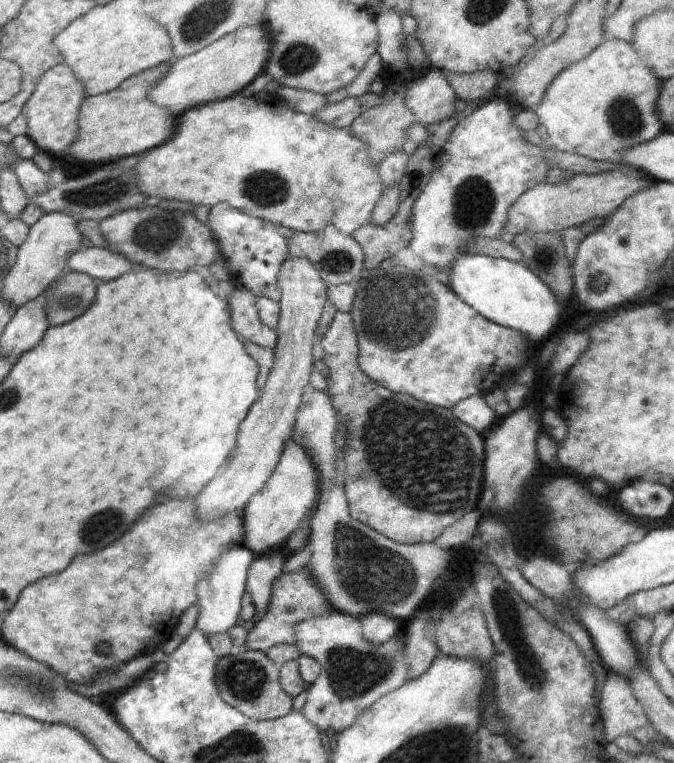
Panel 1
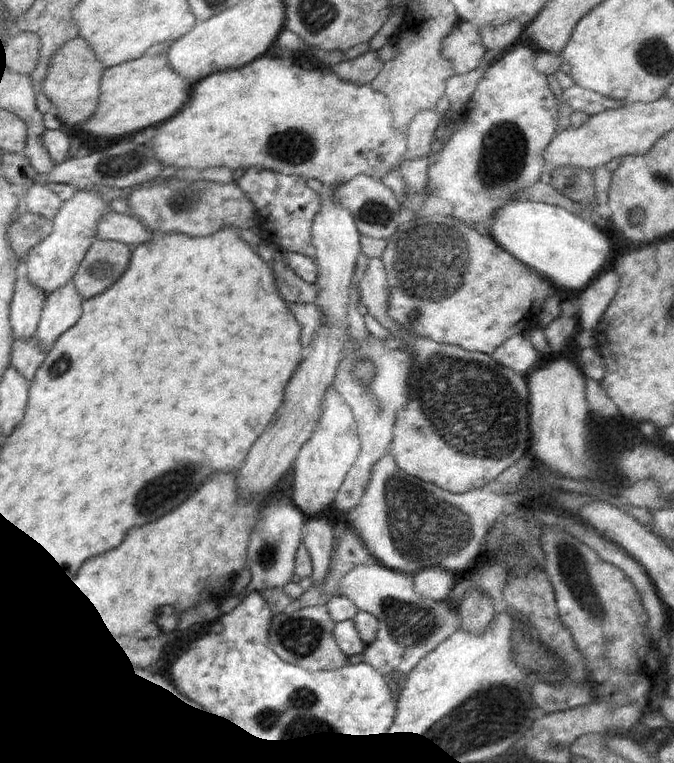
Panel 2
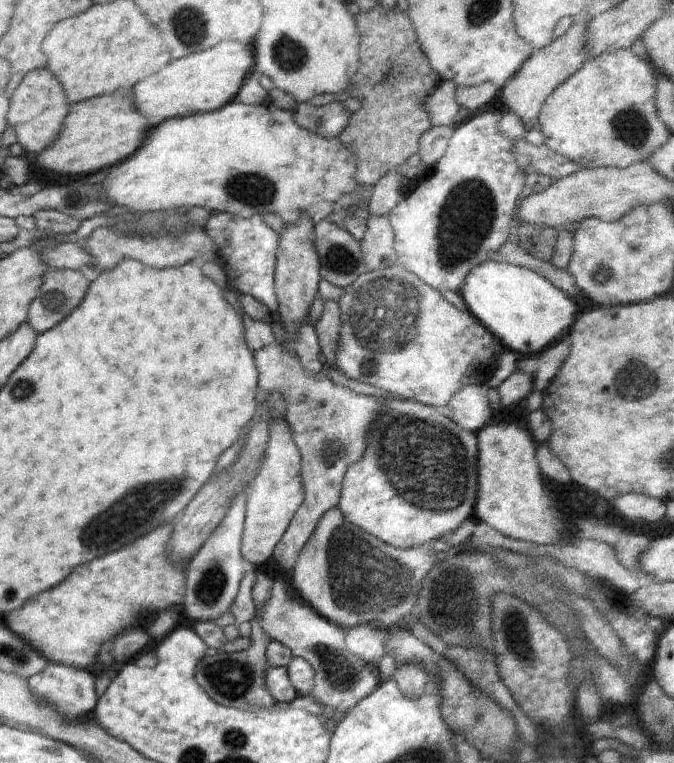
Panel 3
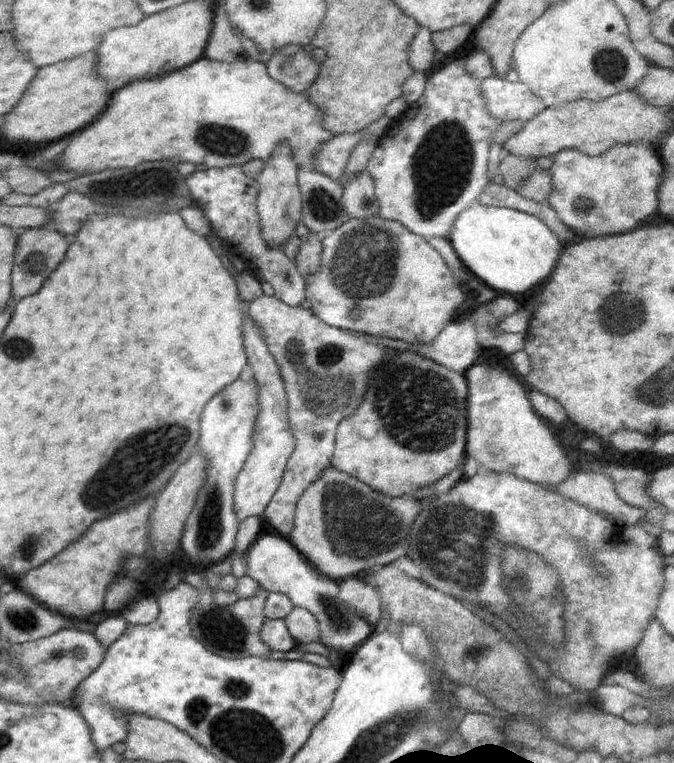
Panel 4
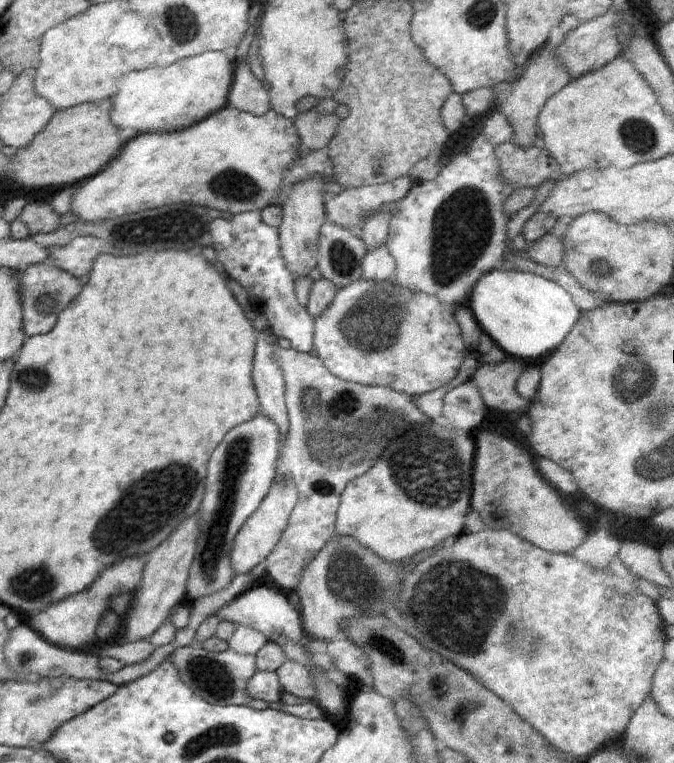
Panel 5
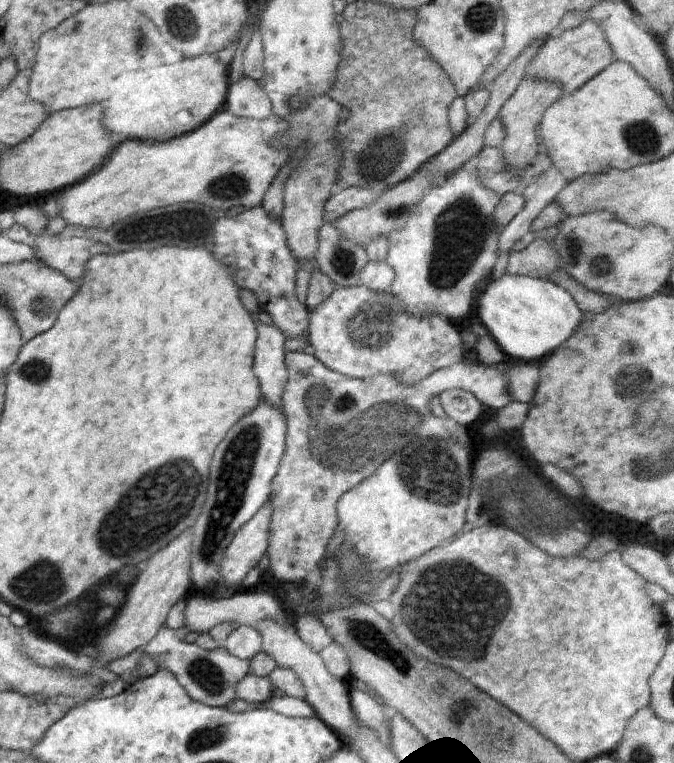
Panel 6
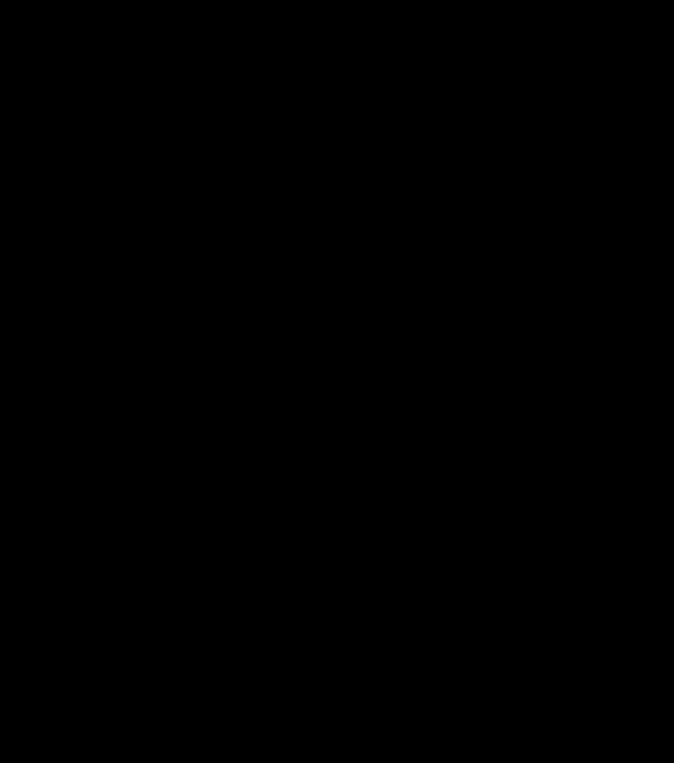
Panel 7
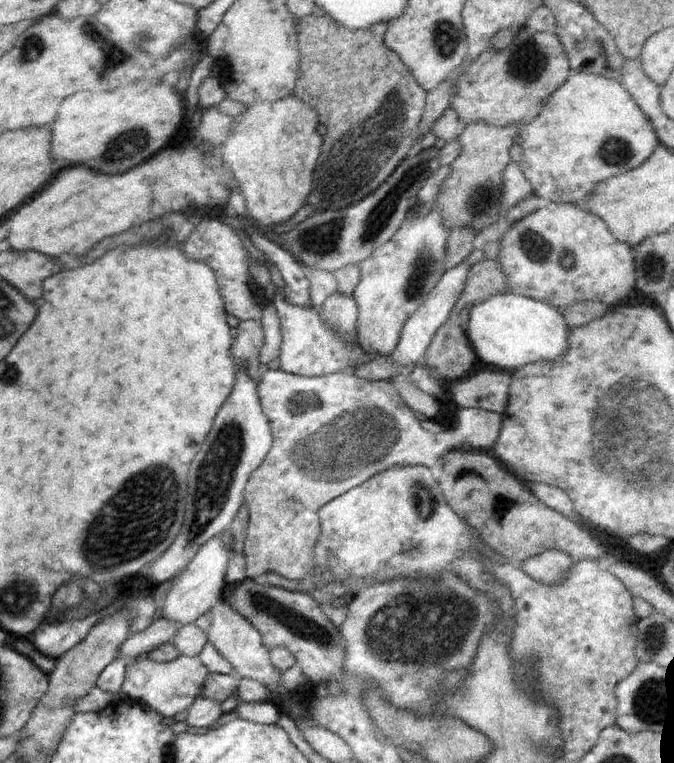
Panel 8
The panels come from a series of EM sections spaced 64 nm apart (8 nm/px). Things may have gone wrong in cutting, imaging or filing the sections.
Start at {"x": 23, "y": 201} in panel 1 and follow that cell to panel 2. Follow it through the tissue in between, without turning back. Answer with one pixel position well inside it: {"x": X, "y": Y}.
{"x": 14, "y": 92}

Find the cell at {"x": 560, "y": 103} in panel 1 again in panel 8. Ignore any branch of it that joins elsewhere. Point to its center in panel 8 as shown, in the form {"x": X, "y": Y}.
{"x": 592, "y": 129}

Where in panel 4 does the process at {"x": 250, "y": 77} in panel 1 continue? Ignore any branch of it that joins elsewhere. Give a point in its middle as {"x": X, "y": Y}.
{"x": 161, "y": 44}

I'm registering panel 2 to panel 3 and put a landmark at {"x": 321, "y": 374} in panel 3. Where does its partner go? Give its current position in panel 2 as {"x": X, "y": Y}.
{"x": 364, "y": 327}

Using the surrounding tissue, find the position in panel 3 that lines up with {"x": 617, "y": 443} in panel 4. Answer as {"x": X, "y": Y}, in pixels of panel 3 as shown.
{"x": 623, "y": 511}

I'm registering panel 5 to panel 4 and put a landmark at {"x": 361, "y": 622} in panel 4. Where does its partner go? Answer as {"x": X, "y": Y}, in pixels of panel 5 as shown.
{"x": 358, "y": 677}

